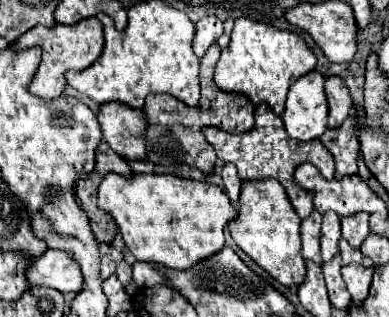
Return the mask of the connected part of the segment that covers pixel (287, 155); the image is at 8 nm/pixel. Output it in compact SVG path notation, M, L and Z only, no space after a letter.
M265 103L255 107L255 125L247 133L233 135L233 133L225 133L219 127L203 127L203 135L215 147L219 159L235 163L241 179L247 179L247 181L263 179L263 177L277 179L285 187L285 191L289 195L289 201L291 201L291 205L295 207L295 211L297 211L297 215L301 219L309 217L309 213L313 211L313 199L301 197L301 189L293 183L295 167L309 161L309 163L313 163L321 171L321 175L325 179L331 180L335 178L334 158L333 155L329 155L327 147L319 139L313 139L309 143L297 143L295 139L289 139L281 117L275 115Z

